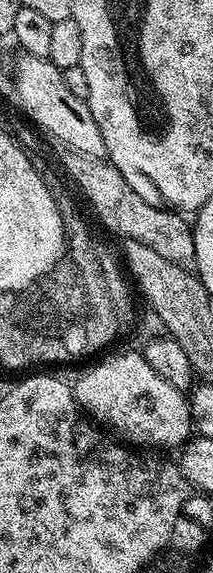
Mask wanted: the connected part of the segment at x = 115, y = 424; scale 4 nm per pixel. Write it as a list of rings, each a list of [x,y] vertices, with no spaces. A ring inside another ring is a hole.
[[[141,354],[114,355],[96,364],[91,371],[73,380],[72,390],[78,406],[95,424],[103,428],[111,427],[106,429],[115,436],[123,435],[118,437],[135,448],[178,449],[191,438],[192,420],[187,396],[160,377],[160,373],[156,373],[156,369],[152,369]]]

